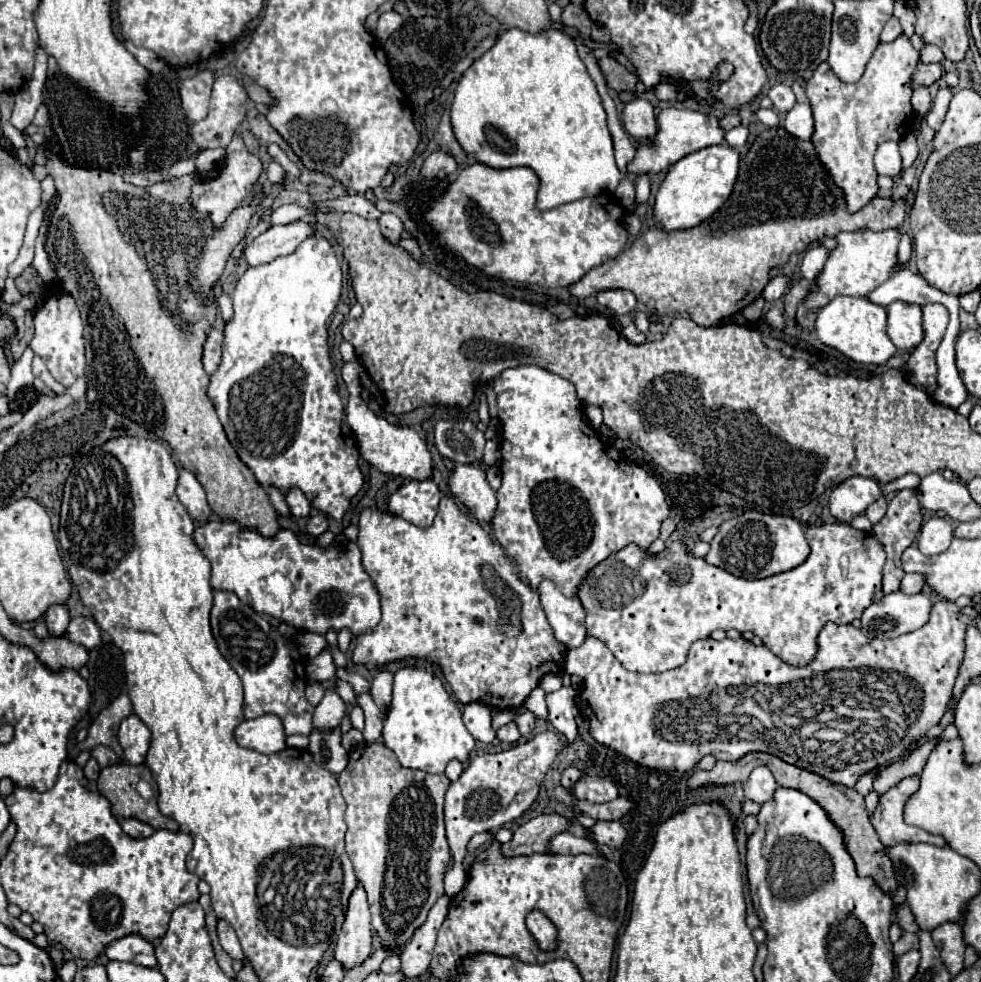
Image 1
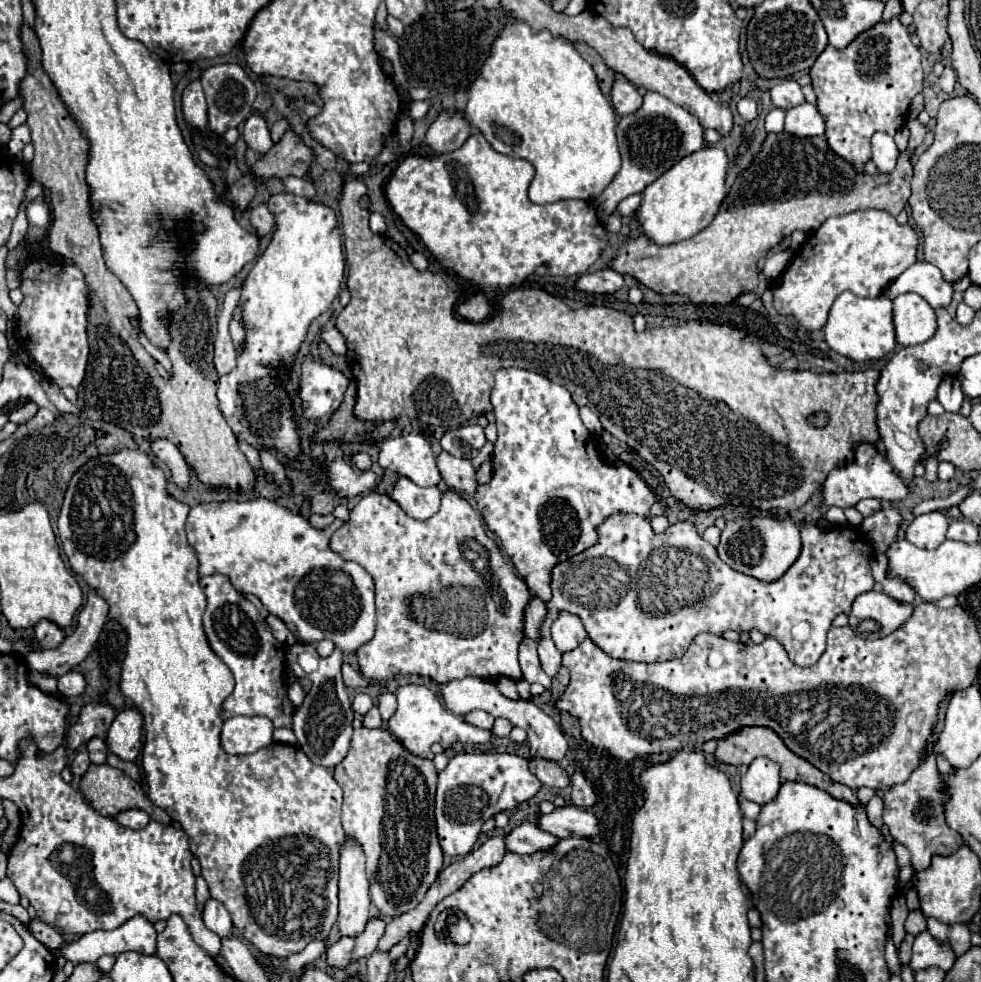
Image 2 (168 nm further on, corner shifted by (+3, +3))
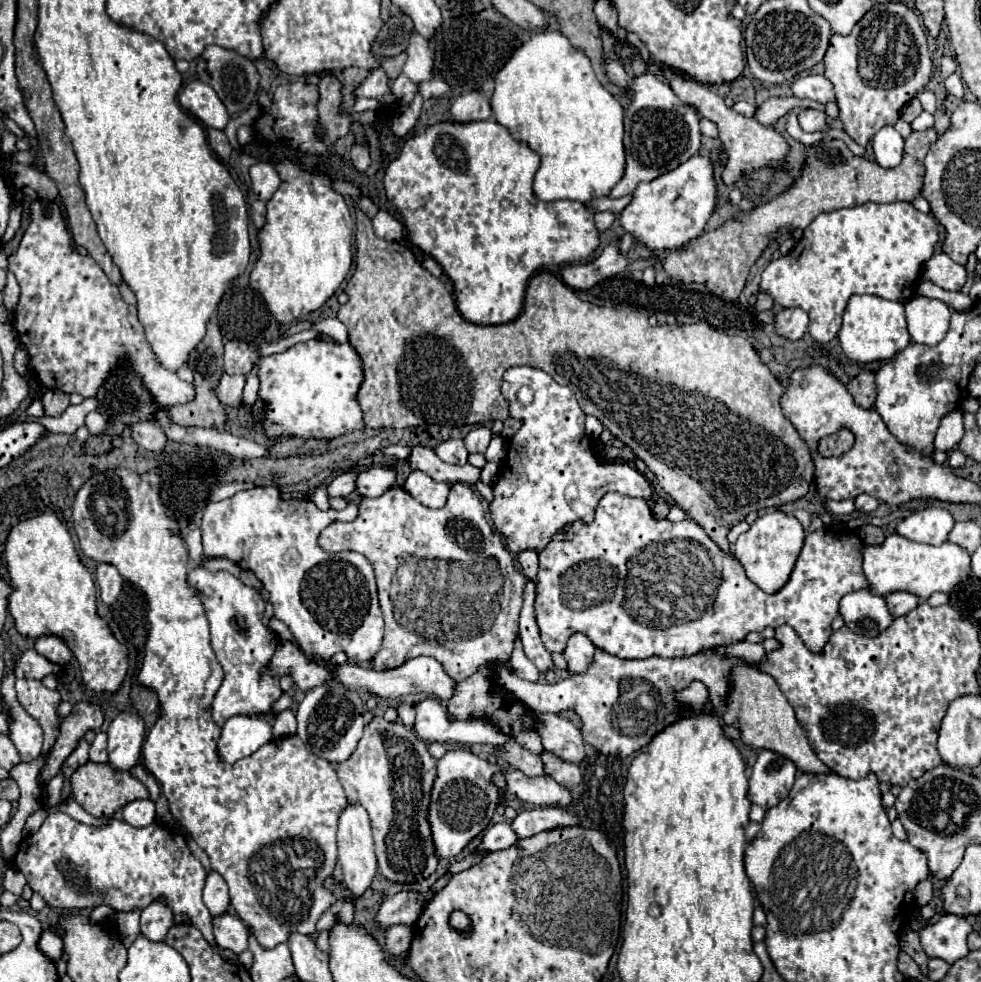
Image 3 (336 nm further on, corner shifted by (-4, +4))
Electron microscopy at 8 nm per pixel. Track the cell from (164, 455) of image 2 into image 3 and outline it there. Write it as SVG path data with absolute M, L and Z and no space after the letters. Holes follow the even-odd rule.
M140 422L132 426L132 438L146 450L150 452L162 452L168 436L164 434L164 430L156 424L156 422Z

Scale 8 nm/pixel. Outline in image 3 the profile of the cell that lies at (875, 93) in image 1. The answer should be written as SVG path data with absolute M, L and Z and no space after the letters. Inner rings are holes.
M876 4L848 36L834 34L830 38L828 52L824 56L824 76L832 82L834 94L836 94L836 104L840 110L840 120L844 122L844 132L860 146L868 146L872 136L882 128L882 126L894 126L896 120L900 118L902 108L918 94L924 90L924 86L930 80L932 72L932 58L926 42L926 28L910 10L906 4Z

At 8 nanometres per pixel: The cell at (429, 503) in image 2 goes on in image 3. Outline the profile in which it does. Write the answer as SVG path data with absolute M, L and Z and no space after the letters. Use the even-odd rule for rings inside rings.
M414 470L406 484L404 490L416 498L420 504L428 506L428 508L442 508L446 504L446 496L450 490L450 484L446 482L434 482L432 478L428 478L424 472Z

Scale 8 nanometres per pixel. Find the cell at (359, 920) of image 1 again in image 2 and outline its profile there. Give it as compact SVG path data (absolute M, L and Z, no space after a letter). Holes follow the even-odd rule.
M345 837L343 843L339 843L339 931L341 935L357 935L365 929L365 923L369 919L369 879L365 875L365 853L357 841L351 837Z

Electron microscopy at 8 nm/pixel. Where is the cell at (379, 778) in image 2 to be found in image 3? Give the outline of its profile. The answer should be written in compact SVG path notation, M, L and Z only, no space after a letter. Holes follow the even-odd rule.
M374 716L364 728L356 752L338 766L338 778L348 802L360 804L370 816L378 870L388 882L422 882L436 872L438 854L428 822L436 758L430 756L428 744L420 740L412 728Z

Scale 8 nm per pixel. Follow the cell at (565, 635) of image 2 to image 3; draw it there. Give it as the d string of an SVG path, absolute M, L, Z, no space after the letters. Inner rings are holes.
M576 632L568 638L568 644L566 644L566 650L564 650L564 658L568 662L568 670L570 674L580 674L588 668L588 664L592 662L592 656L594 656L594 650L596 646L582 634L582 632Z

